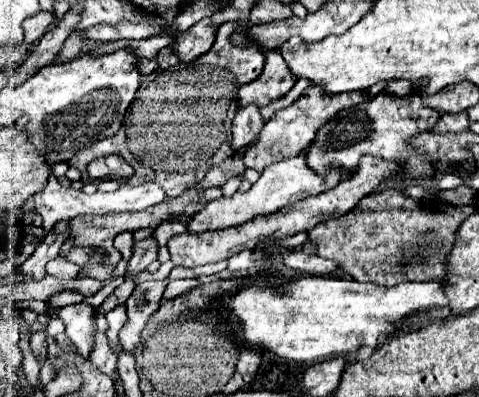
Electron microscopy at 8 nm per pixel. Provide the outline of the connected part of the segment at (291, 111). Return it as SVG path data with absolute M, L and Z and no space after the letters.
M310 85L308 89L304 89L302 97L300 97L296 103L292 103L292 105L286 107L286 109L276 111L274 117L272 117L270 121L266 121L266 125L264 125L264 129L260 131L258 139L254 141L254 145L246 151L246 155L244 155L244 165L250 167L250 169L256 169L256 171L262 171L266 165L270 165L270 163L274 163L274 161L290 159L290 157L300 155L300 151L304 151L304 149L312 143L312 139L316 137L318 127L322 127L322 125L324 125L332 115L336 115L338 111L348 109L348 107L352 107L352 105L358 105L358 103L362 103L362 101L366 101L364 95L362 95L360 101L356 101L356 97L352 99L352 95L346 95L346 93L340 93L340 95L336 93L336 95L332 95L332 93L324 91L320 85Z

